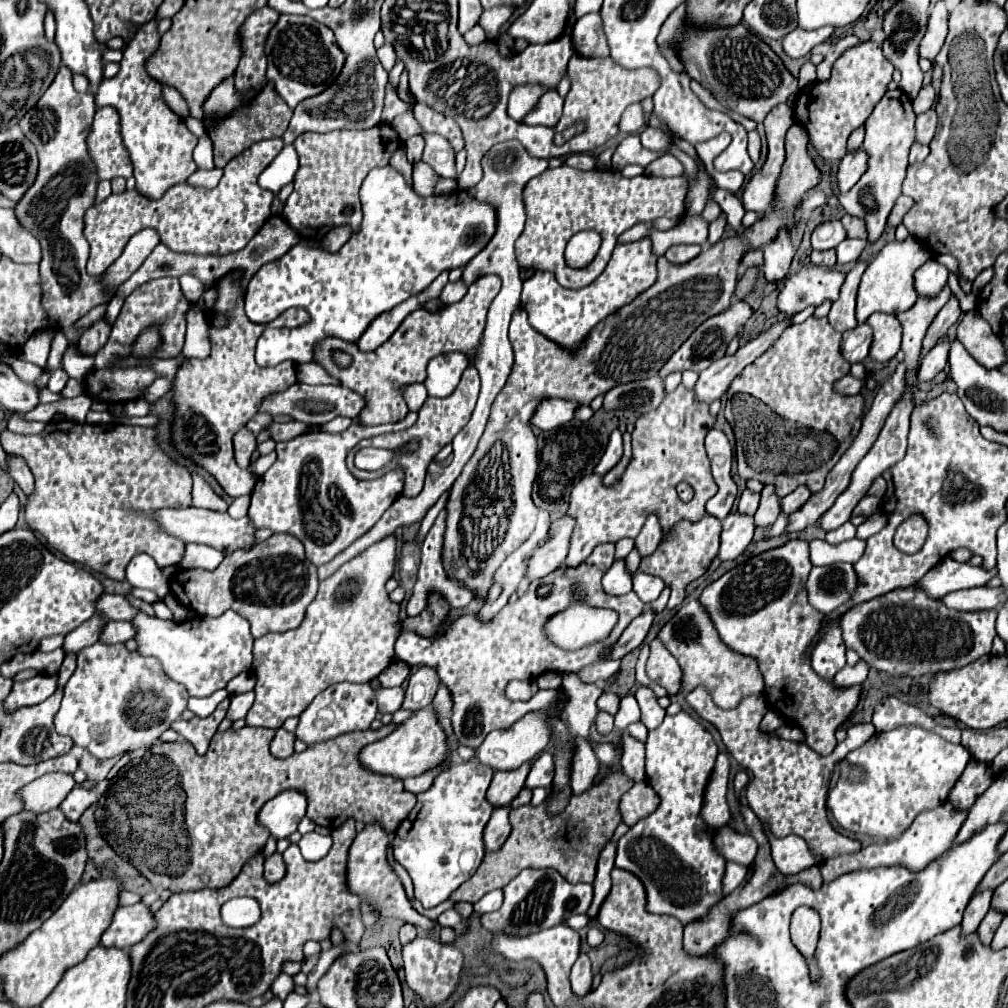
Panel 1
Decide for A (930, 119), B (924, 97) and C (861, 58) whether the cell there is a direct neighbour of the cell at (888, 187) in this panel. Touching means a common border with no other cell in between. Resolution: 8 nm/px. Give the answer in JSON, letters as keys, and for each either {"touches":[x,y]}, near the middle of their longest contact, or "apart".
{"A":{"touches":[915,128]},"B":{"touches":[912,108]},"C":{"touches":[874,107]}}

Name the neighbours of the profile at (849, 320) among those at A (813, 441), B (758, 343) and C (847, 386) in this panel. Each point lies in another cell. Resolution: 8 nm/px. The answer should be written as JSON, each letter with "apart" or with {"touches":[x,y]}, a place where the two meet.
{"A":{"touches":[832,327]},"B":"apart","C":"apart"}

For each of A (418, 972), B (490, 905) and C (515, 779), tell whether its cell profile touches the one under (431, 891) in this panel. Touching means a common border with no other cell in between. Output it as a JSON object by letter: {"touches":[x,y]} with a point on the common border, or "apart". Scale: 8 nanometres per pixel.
{"A":"apart","B":"apart","C":{"touches":[487,790]}}

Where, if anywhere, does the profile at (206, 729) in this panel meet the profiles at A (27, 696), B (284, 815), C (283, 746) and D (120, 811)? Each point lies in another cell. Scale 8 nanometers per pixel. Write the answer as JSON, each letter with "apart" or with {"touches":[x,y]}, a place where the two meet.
{"A":"apart","B":"apart","C":"apart","D":{"touches":[194,746]}}

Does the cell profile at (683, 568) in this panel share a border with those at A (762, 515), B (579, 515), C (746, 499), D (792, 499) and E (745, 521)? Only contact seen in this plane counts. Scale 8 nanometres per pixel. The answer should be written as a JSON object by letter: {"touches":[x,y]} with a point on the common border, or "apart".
{"A":"apart","B":{"touches":[682,521]},"C":"apart","D":"apart","E":{"touches":[719,538]}}

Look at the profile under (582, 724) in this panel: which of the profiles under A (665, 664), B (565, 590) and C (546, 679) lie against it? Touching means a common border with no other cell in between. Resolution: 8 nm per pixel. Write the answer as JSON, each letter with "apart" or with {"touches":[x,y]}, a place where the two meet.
{"A":"apart","B":{"touches":[569,672]},"C":{"touches":[561,682]}}

